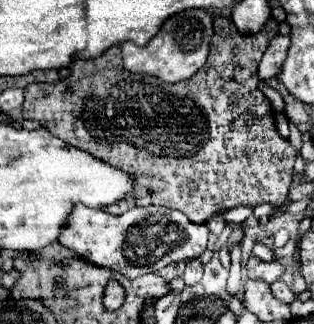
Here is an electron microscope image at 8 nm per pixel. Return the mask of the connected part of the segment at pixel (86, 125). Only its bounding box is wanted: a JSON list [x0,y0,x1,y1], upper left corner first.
[23,16,297,224]

